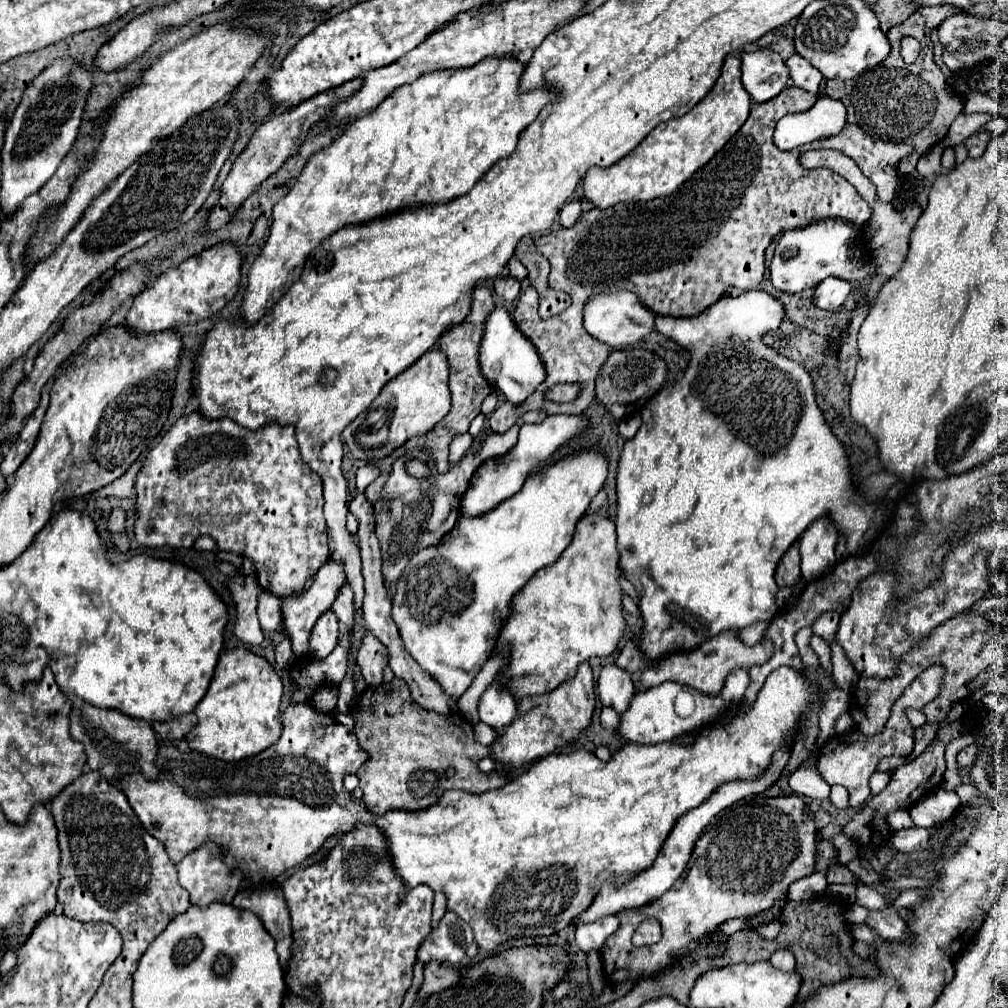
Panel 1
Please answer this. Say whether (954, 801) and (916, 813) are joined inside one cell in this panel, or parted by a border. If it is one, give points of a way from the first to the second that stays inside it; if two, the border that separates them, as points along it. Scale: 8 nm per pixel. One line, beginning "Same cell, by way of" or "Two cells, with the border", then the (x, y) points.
Same cell, by way of (935, 805)

